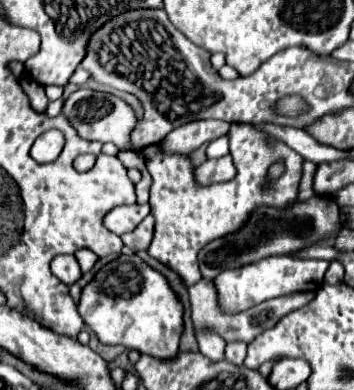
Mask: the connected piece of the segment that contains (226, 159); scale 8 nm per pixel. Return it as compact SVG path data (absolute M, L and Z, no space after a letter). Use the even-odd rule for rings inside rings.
M224 155L220 159L208 159L200 167L196 167L196 179L200 179L200 183L204 183L204 185L220 183L220 181L232 179L234 171L236 169L232 167L232 157Z

